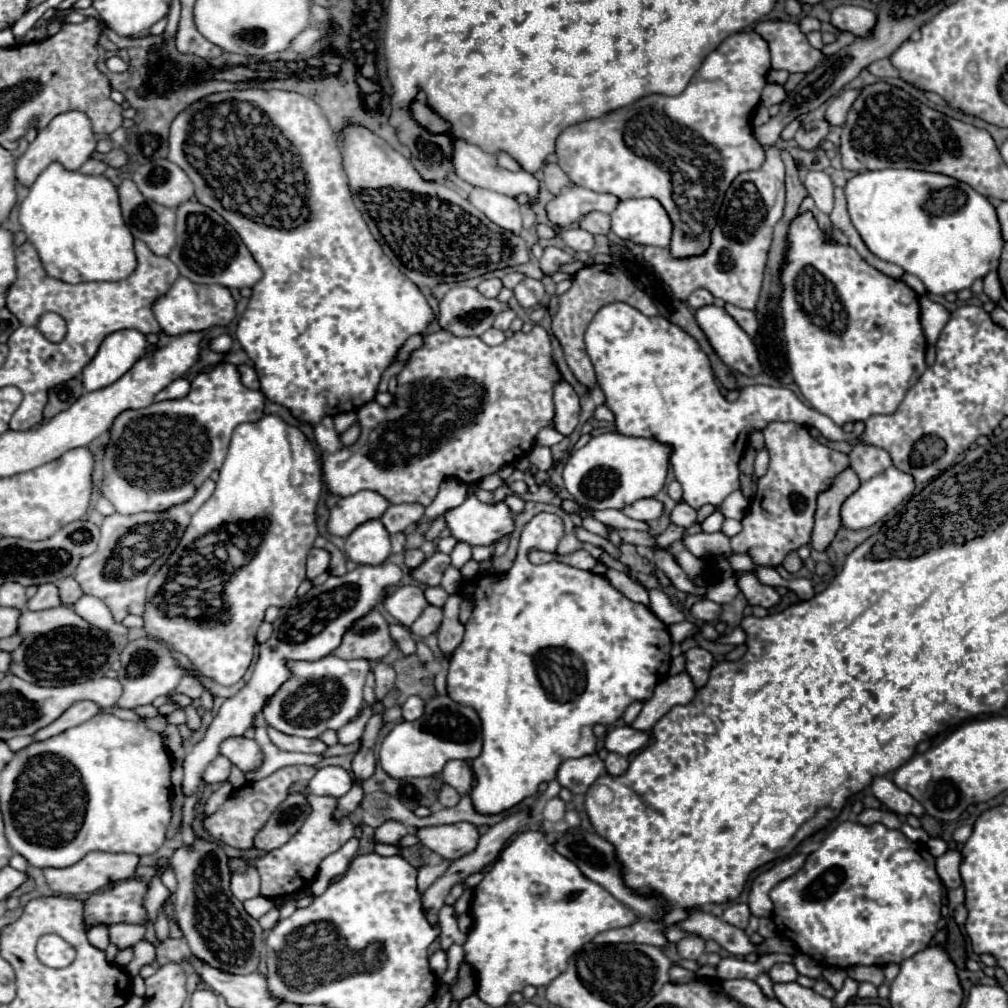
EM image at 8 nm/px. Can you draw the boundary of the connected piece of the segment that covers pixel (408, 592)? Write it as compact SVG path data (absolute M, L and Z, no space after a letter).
M408 585L408 587L396 587L392 593L388 593L382 605L398 623L410 627L424 611L428 601L418 585Z

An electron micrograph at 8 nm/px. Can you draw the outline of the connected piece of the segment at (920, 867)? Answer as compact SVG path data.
M844 821L840 823L834 831L828 833L828 837L820 843L820 847L816 851L812 851L802 869L798 873L794 873L792 877L784 879L782 883L778 883L772 891L770 891L770 899L774 903L774 923L776 929L782 937L790 939L802 953L806 953L808 957L812 957L818 965L822 967L840 967L840 969L848 969L852 965L888 965L888 963L902 963L904 959L910 959L912 955L916 955L918 951L926 949L930 939L936 933L936 923L940 919L940 907L942 907L942 881L938 879L938 873L934 869L934 857L928 853L928 849L922 843L914 843L910 839L906 839L902 835L902 831L898 829L888 829L882 823L874 823L872 827L866 827L862 823L854 823L854 821Z

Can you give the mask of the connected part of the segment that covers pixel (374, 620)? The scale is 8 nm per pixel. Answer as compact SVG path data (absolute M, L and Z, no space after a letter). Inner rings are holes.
M372 609L368 615L356 619L342 637L342 643L334 649L342 659L382 659L392 649L394 641L386 629L386 619L380 609Z

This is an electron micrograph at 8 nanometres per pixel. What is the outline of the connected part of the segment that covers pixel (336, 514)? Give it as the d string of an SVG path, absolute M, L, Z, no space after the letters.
M358 491L342 497L330 511L326 531L330 535L348 537L350 531L354 531L354 527L362 525L366 519L378 519L388 505L390 503L386 503L386 499L382 499L382 495L376 491Z

